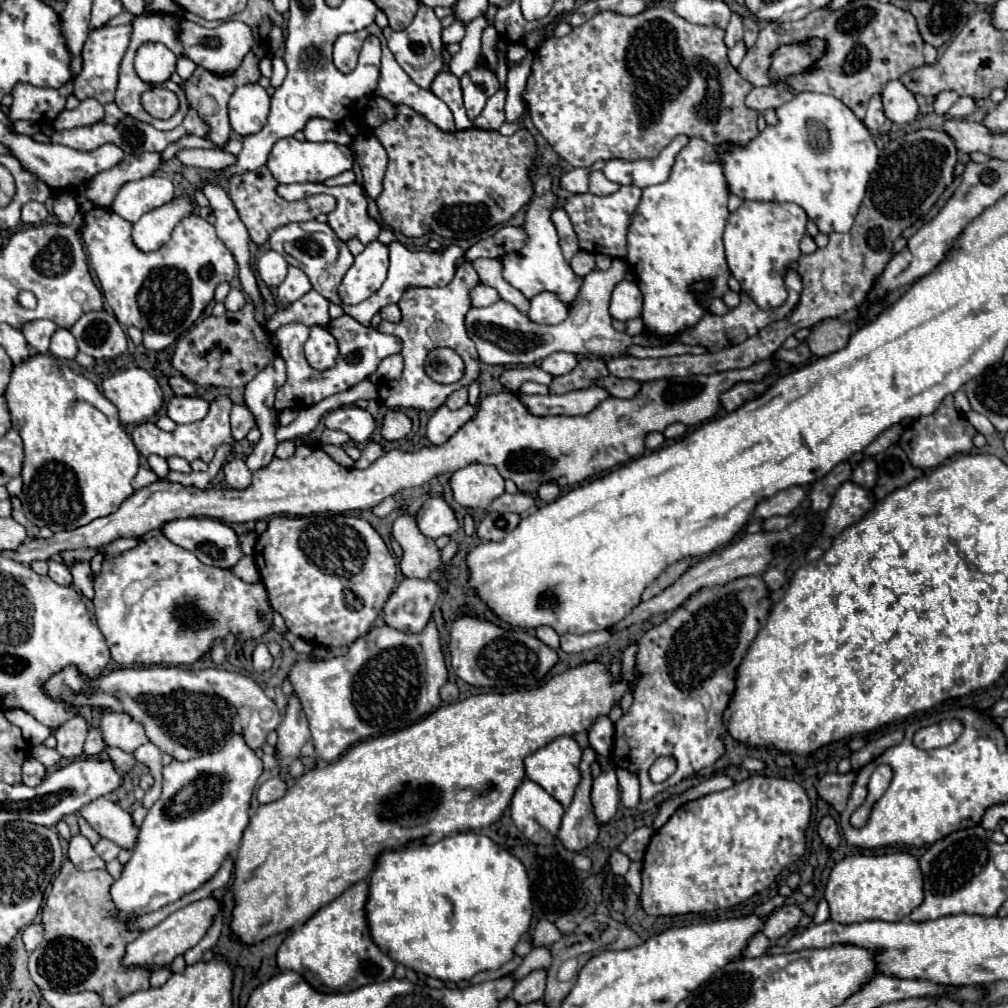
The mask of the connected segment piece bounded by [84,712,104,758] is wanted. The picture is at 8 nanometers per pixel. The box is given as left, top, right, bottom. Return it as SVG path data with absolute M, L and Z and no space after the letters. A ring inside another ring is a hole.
M94 712L90 732L88 732L88 738L84 742L84 756L88 756L88 758L98 756L104 750L104 742L102 742L100 730L98 730L98 718L100 718L100 712Z

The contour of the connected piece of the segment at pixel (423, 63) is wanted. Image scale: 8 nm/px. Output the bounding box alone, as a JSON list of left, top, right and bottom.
[384,4,442,88]

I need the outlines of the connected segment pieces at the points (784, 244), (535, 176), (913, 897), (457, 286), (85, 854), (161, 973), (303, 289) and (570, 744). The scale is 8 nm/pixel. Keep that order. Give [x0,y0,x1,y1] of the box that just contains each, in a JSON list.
[[724,200,806,310],[502,158,582,304],[824,852,922,924],[378,262,480,412],[68,836,104,870],[150,968,170,988],[276,266,312,306],[524,736,582,808]]

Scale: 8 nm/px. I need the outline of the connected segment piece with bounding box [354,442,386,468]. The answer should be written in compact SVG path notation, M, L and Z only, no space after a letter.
M366 442L364 448L362 448L362 456L354 462L354 466L356 468L368 468L376 458L382 456L382 452L386 452L382 444L378 444L378 442Z

